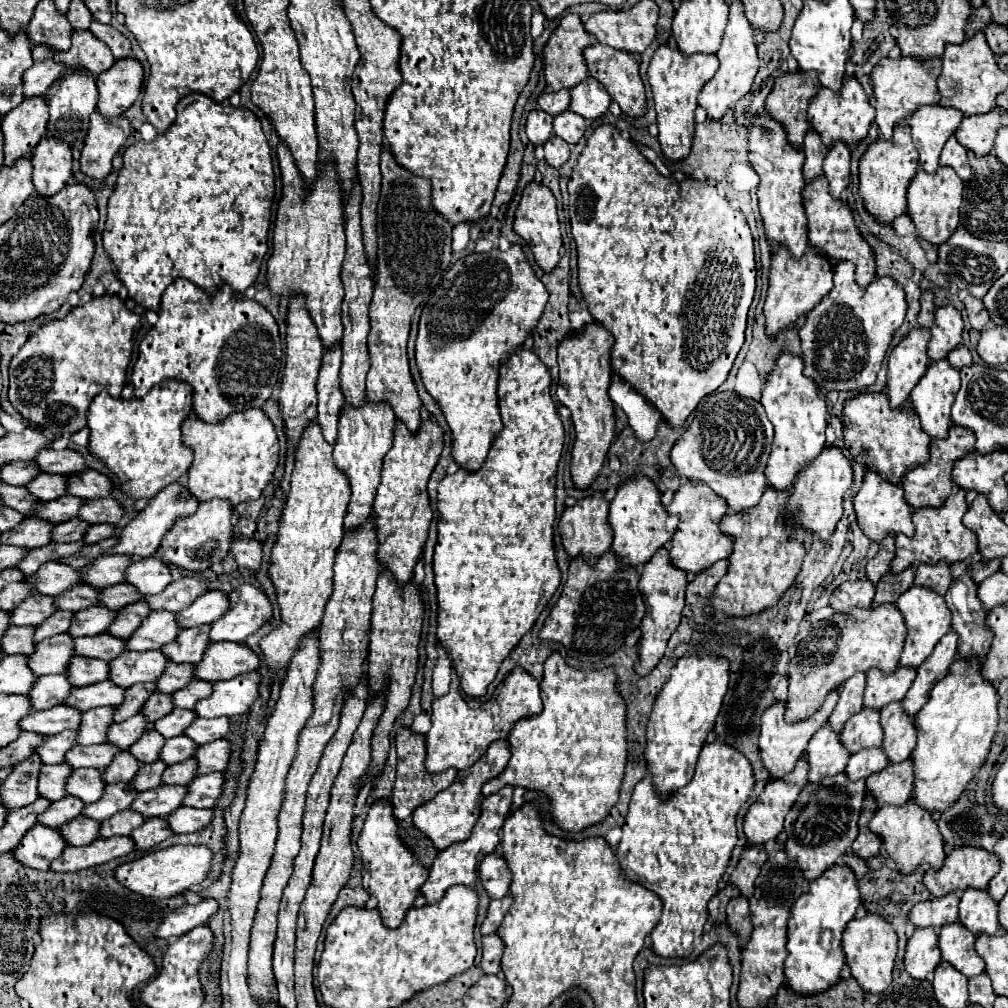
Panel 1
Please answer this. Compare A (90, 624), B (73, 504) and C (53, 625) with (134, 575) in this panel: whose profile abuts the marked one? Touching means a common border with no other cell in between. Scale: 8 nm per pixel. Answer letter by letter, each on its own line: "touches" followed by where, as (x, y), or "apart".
A: apart
B: apart
C: apart

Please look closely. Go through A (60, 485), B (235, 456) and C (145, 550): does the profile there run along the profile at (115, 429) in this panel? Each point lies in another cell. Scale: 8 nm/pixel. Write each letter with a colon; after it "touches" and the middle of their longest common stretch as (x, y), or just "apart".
A: apart
B: touches (186, 444)
C: touches (163, 487)

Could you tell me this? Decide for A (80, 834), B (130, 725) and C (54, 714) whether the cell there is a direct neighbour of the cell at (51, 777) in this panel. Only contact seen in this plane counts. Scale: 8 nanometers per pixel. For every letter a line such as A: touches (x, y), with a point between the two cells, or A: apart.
A: apart
B: apart
C: apart

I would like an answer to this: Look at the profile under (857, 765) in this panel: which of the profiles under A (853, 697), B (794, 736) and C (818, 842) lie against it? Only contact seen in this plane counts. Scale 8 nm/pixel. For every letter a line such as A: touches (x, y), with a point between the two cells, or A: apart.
A: apart
B: apart
C: touches (852, 779)

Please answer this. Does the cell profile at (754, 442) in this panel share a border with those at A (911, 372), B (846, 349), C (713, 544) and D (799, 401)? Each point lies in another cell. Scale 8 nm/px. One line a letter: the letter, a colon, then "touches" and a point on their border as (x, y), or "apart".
A: apart
B: apart
C: touches (710, 489)
D: touches (772, 440)

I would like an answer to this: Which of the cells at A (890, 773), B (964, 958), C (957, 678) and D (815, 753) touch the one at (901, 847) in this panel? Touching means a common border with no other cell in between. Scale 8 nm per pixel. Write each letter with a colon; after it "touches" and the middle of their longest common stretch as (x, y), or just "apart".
A: touches (894, 804)
B: apart
C: touches (922, 806)
D: apart

